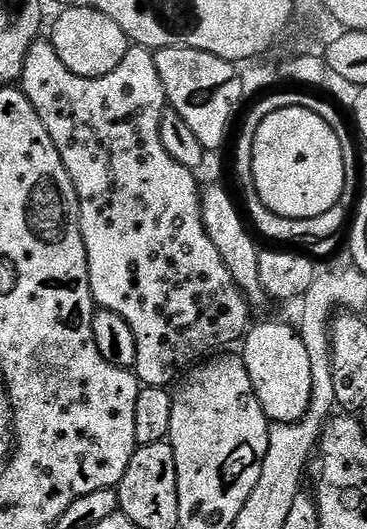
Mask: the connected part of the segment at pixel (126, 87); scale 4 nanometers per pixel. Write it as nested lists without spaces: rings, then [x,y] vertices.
[[[38,38],[31,45],[27,53],[27,61],[23,61],[23,73],[19,80],[21,92],[35,105],[35,113],[39,113],[47,133],[51,133],[51,141],[55,141],[55,149],[59,149],[59,157],[63,157],[63,165],[71,177],[79,197],[79,213],[81,214],[81,232],[83,245],[87,249],[87,269],[89,270],[89,284],[93,294],[93,302],[98,308],[119,313],[127,325],[131,325],[131,333],[135,333],[135,361],[137,362],[135,374],[146,387],[168,388],[169,383],[176,384],[182,373],[198,366],[202,361],[216,356],[222,349],[229,349],[233,342],[244,340],[250,326],[249,310],[251,304],[239,285],[234,283],[227,265],[223,265],[223,257],[219,257],[219,249],[215,249],[215,241],[207,237],[207,229],[203,225],[201,216],[201,191],[197,187],[197,179],[190,168],[179,165],[167,149],[163,149],[163,137],[159,133],[161,118],[167,110],[167,100],[163,81],[159,81],[159,69],[155,69],[154,52],[148,47],[130,46],[127,57],[119,61],[119,69],[111,69],[98,79],[79,77],[59,61],[59,53],[55,53],[52,42],[48,38]]]

